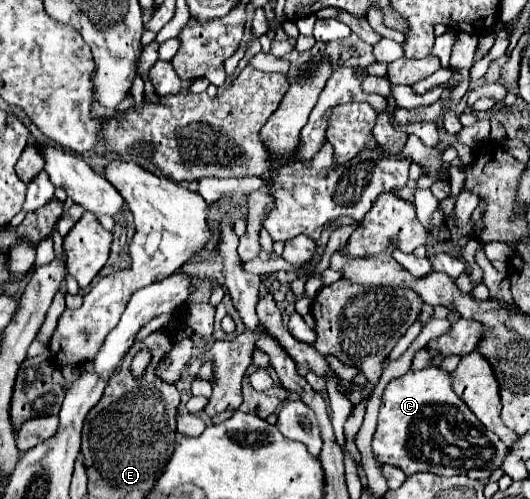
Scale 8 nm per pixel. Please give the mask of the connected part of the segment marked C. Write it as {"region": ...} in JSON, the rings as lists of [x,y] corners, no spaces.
{"region":[[[428,366],[388,382],[372,440],[372,454],[380,464],[398,466],[406,476],[432,472],[438,476],[462,474],[474,480],[488,480],[492,470],[500,468],[506,458],[508,446],[494,434],[486,434],[484,424],[452,392],[448,376],[438,366]]]}

